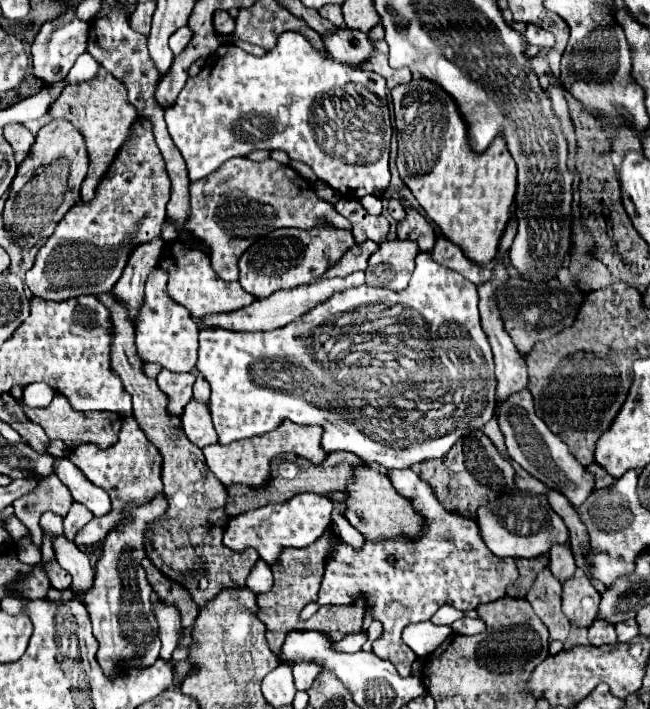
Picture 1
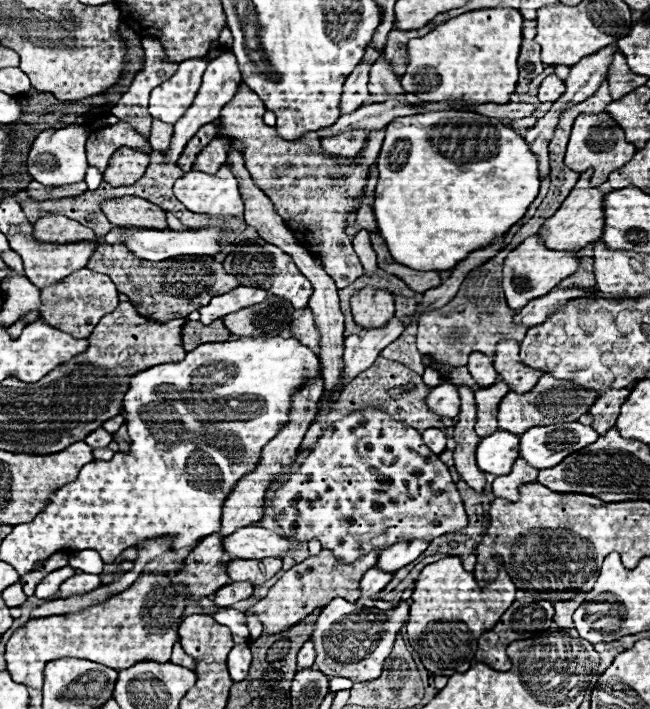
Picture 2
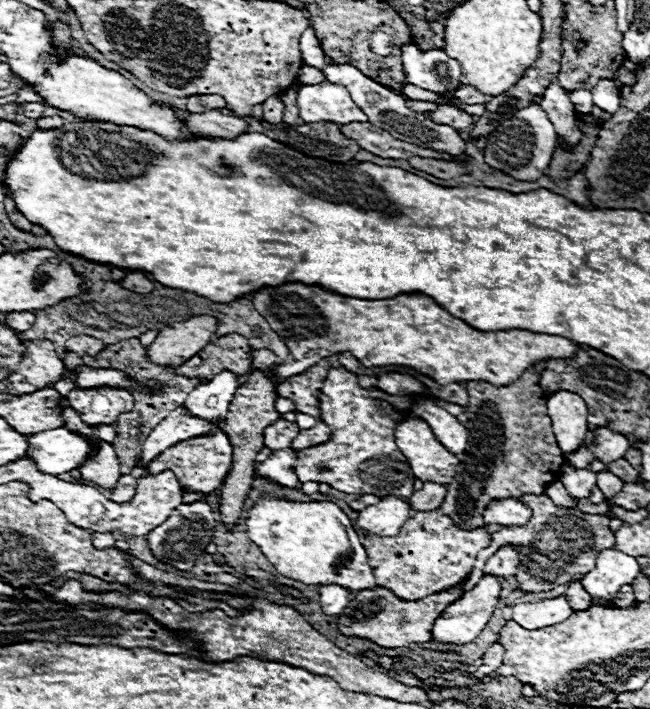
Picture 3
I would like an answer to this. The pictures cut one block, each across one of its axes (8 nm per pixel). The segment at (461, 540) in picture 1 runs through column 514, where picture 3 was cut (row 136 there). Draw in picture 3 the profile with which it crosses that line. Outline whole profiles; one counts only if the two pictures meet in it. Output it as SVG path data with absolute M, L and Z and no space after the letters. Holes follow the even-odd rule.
M558 84L548 86L548 90L544 92L544 100L540 102L540 106L548 114L550 122L556 126L556 132L566 142L566 146L574 148L578 144L582 132L576 126L574 106L572 106L570 98L566 96L566 92Z

